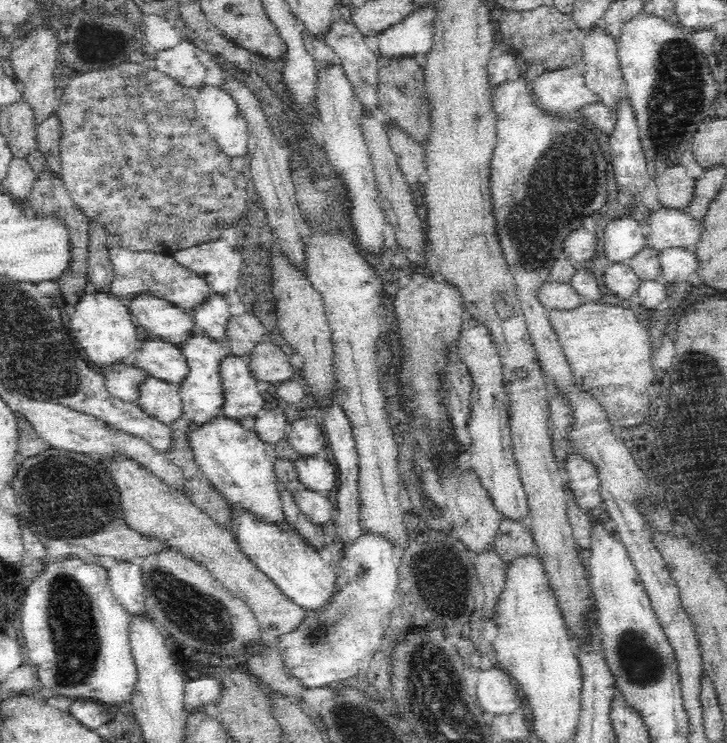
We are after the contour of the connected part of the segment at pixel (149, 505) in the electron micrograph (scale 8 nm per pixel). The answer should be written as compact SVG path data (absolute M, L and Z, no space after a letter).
M102 458L102 465L110 471L120 489L120 503L124 519L140 533L164 539L166 546L180 550L187 558L202 564L215 578L237 597L240 597L254 613L262 640L274 640L296 631L308 616L308 610L296 604L245 554L239 538L230 526L220 525L183 492L176 492L142 470L127 458Z

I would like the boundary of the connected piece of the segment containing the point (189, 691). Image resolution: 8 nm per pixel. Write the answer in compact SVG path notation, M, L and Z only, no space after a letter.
M195 675L185 681L183 707L186 712L194 713L202 704L216 703L222 694L222 678L216 675Z

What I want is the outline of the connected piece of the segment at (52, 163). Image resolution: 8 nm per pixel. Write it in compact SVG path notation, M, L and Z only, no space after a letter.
M52 112L48 119L40 124L35 124L35 127L38 131L38 136L36 136L37 148L45 158L45 166L60 174L62 122L59 112Z

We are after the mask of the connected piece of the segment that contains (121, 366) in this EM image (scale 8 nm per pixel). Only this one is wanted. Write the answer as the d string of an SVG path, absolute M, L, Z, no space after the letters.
M116 361L100 369L104 375L104 388L113 397L124 402L138 403L140 400L140 386L151 378L148 370L140 368L136 363Z

